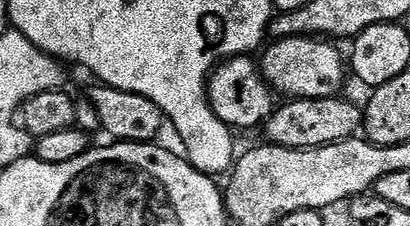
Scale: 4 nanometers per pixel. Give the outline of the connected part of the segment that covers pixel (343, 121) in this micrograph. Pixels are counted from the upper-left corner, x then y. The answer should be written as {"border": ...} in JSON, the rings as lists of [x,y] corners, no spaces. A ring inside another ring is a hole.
{"border":[[[344,96],[335,98],[293,98],[283,103],[285,106],[277,105],[272,114],[262,127],[267,141],[273,146],[281,146],[286,150],[312,150],[316,146],[332,146],[335,142],[345,142],[347,138],[353,137],[362,126],[362,110],[358,105],[347,102]]]}

